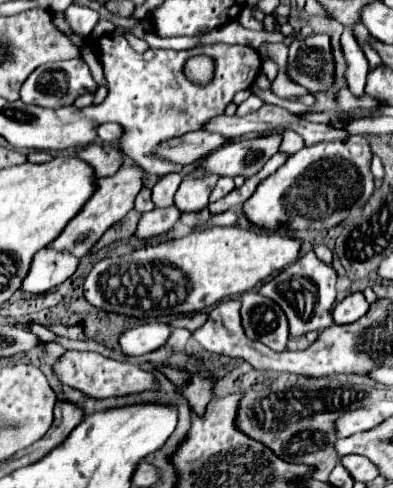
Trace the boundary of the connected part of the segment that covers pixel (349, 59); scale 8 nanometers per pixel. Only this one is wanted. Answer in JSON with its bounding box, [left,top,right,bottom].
[340,29,370,97]

